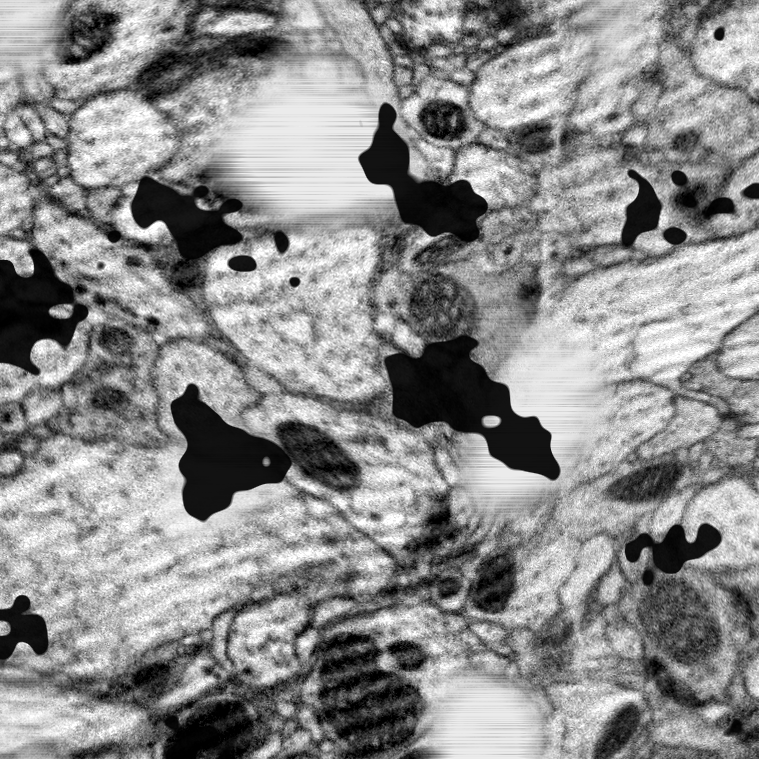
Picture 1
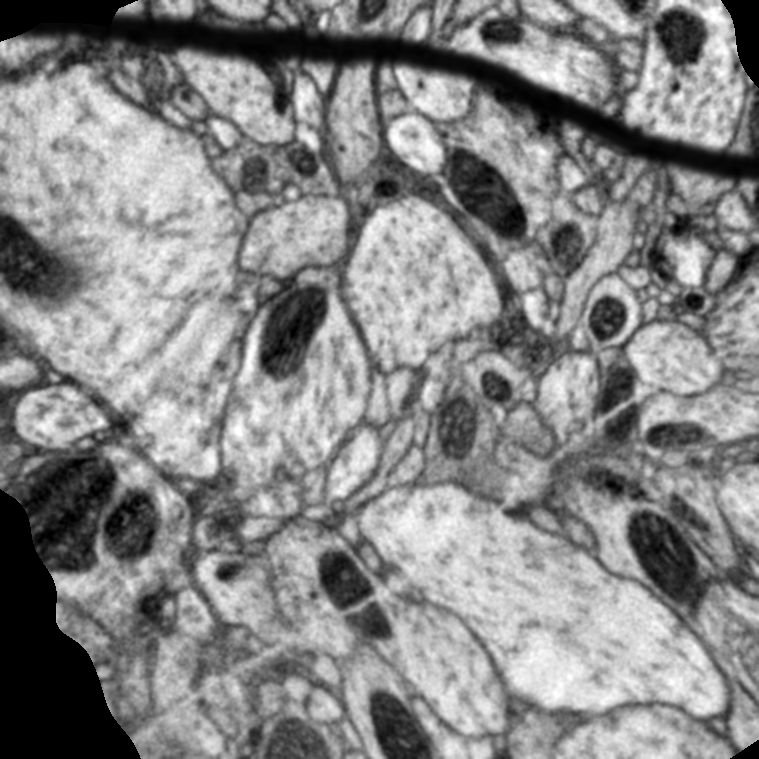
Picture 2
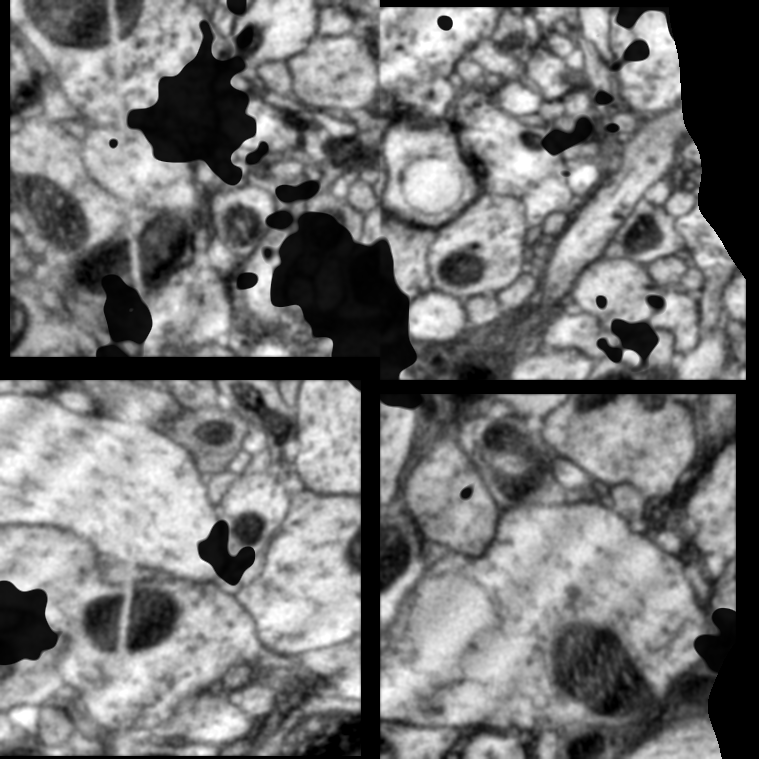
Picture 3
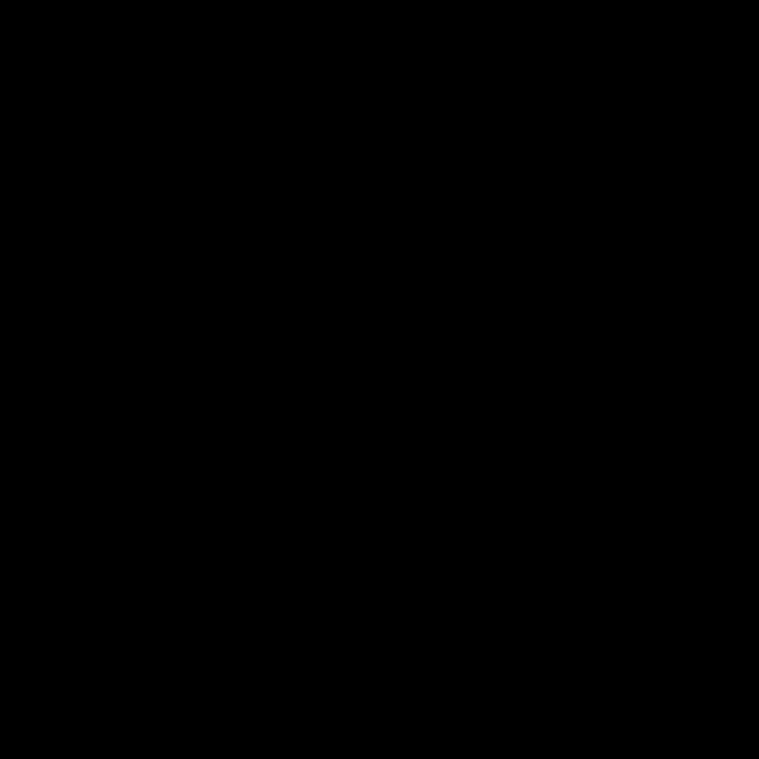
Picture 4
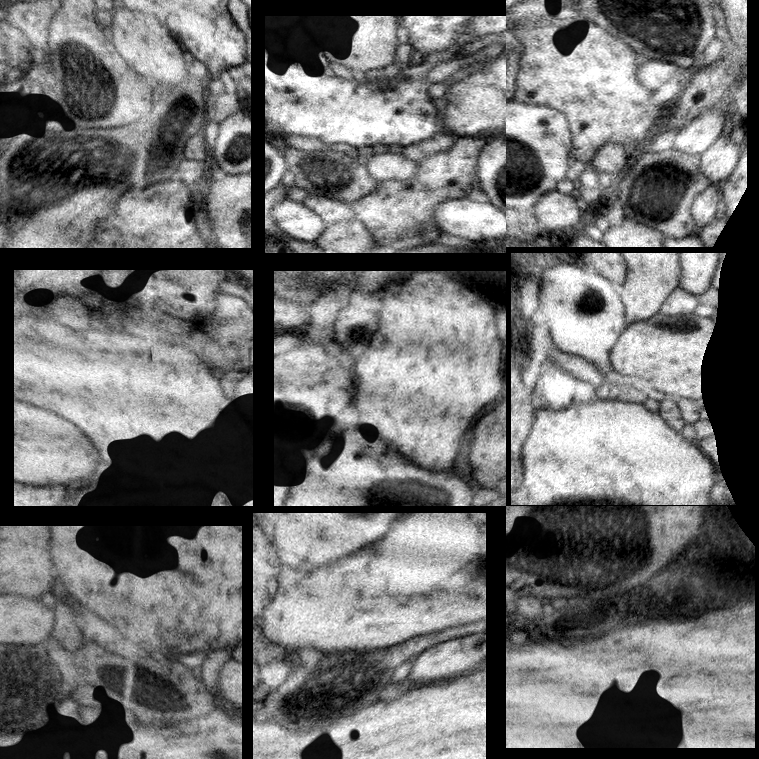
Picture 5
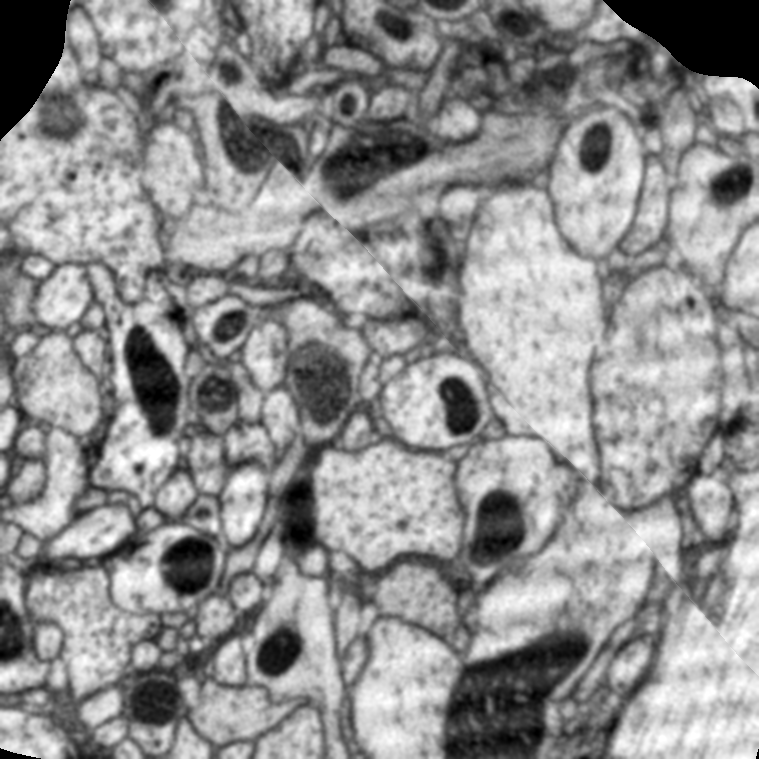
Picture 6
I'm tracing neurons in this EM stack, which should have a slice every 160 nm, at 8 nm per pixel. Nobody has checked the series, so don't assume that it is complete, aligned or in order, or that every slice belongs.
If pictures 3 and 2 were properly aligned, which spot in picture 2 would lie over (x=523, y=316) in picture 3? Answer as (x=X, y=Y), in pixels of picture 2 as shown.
(x=364, y=94)

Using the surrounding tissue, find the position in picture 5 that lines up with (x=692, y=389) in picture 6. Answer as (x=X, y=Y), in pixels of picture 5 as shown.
(x=145, y=606)

